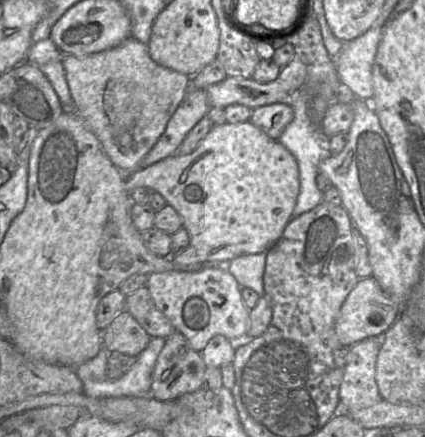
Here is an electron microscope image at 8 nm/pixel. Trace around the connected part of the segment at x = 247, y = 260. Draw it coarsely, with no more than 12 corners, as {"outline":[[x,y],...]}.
{"outline":[[267,253],[246,254],[228,263],[241,288],[264,295]]}

